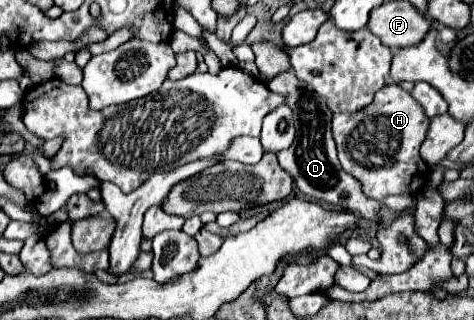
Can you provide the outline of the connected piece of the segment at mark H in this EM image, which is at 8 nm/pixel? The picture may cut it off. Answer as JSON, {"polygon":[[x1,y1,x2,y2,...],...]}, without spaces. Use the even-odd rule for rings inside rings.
{"polygon":[[383,86,369,108,349,114,333,114,333,136,341,166,361,182,367,198,385,200,391,194,417,194,427,180,429,168,419,156,421,142,427,136,429,118,421,104,401,86],[427,172,427,174,423,174]]}

